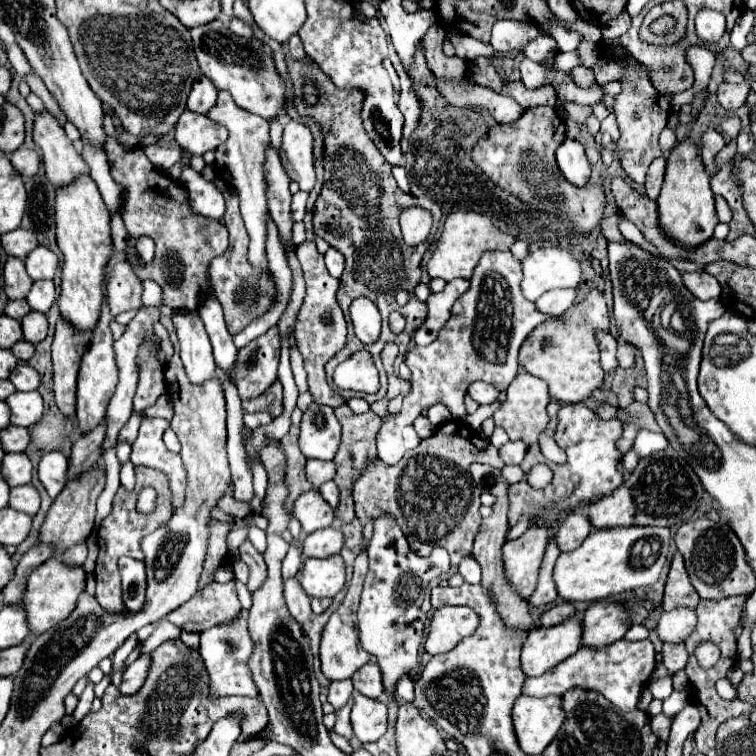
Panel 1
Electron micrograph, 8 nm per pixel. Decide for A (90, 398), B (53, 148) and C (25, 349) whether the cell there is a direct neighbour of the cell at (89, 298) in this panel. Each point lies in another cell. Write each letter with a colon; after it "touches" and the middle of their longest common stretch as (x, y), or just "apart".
A: touches (100, 314)
B: touches (72, 182)
C: apart

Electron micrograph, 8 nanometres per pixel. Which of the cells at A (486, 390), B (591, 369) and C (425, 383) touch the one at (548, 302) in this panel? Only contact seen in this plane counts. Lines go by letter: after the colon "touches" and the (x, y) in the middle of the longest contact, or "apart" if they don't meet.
A: apart
B: touches (568, 309)
C: touches (545, 311)

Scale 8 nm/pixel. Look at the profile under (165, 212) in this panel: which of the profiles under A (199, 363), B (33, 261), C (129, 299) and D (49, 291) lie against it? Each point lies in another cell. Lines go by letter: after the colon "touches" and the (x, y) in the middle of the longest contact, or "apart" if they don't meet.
A: touches (182, 310)
B: apart
C: touches (133, 270)
D: apart

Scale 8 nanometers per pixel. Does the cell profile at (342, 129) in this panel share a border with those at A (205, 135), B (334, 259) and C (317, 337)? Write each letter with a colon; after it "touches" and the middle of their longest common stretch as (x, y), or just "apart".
A: apart
B: touches (343, 258)
C: touches (336, 297)

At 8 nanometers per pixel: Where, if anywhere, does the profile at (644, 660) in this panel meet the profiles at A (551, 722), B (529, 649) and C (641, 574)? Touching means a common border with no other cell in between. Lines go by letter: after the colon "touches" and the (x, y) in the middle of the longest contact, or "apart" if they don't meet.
A: touches (541, 696)
B: touches (555, 664)
C: apart

